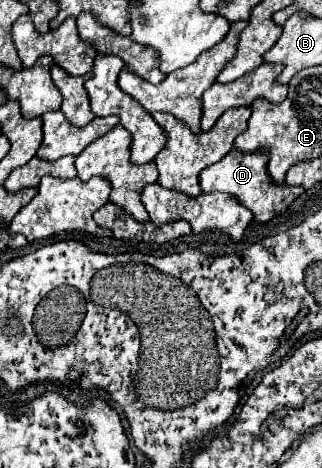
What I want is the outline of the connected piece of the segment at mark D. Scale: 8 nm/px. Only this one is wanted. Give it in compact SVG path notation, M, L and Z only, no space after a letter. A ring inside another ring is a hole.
M233 148L225 158L215 162L215 166L209 166L207 170L203 170L203 174L199 174L201 192L205 192L205 194L209 194L209 192L231 194L243 206L249 206L249 210L253 212L253 222L257 222L257 224L269 222L275 216L279 216L281 212L285 212L291 206L291 202L303 194L303 188L273 184L271 178L267 176L265 166L267 166L267 154L263 154L263 152L241 154Z

